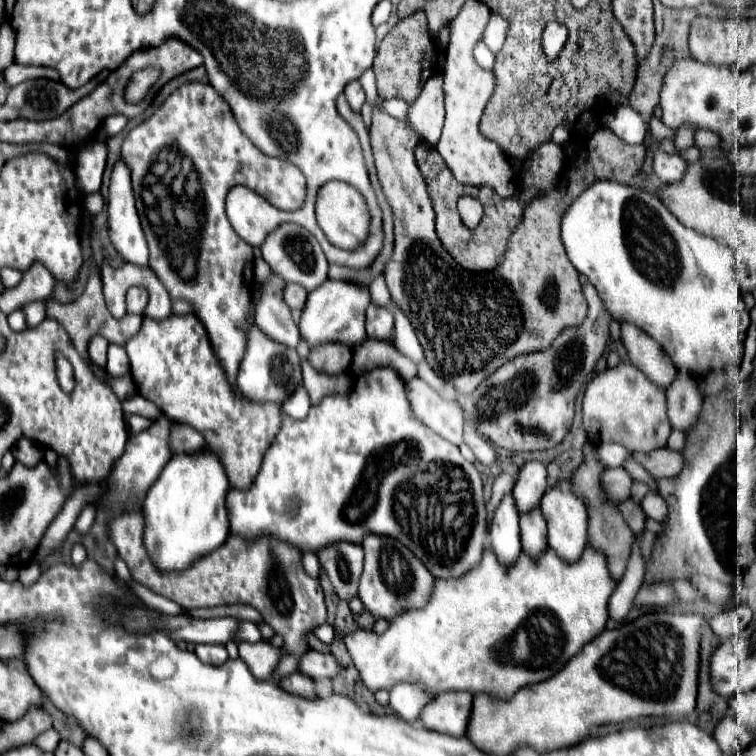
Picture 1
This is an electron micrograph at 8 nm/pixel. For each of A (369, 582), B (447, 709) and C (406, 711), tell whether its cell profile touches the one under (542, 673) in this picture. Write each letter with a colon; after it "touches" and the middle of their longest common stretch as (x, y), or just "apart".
A: touches (416, 606)
B: touches (456, 690)
C: touches (416, 682)

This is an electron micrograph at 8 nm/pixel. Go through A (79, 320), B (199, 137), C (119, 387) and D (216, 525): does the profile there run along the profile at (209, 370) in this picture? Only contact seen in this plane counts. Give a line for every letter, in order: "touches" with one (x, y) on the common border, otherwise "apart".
A: touches (135, 333)
B: touches (214, 350)
C: touches (133, 383)
D: touches (222, 463)

